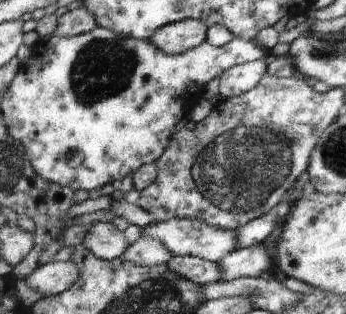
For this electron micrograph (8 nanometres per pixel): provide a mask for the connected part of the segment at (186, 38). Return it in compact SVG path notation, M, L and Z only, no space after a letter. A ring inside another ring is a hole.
M185 19L166 25L149 40L167 55L177 55L200 46L207 39L207 31L203 19Z

